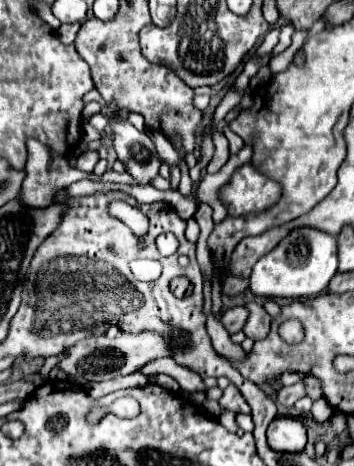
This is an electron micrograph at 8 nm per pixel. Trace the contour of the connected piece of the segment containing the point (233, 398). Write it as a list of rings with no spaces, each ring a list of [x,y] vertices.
[[[230,384],[230,386],[224,390],[224,394],[222,394],[222,398],[220,398],[220,406],[222,406],[224,410],[234,410],[234,412],[244,412],[244,414],[250,412],[250,406],[246,404],[246,400],[242,398],[240,390],[238,390],[234,384]]]

